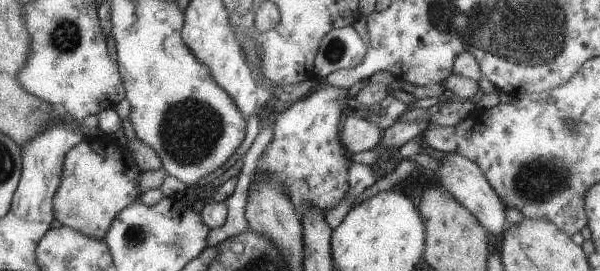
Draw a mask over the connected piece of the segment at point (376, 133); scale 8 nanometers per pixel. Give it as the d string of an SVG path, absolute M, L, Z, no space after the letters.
M348 111L342 122L339 141L344 147L346 155L349 156L364 150L370 150L376 143L379 143L382 135L383 130L378 125L360 119Z

